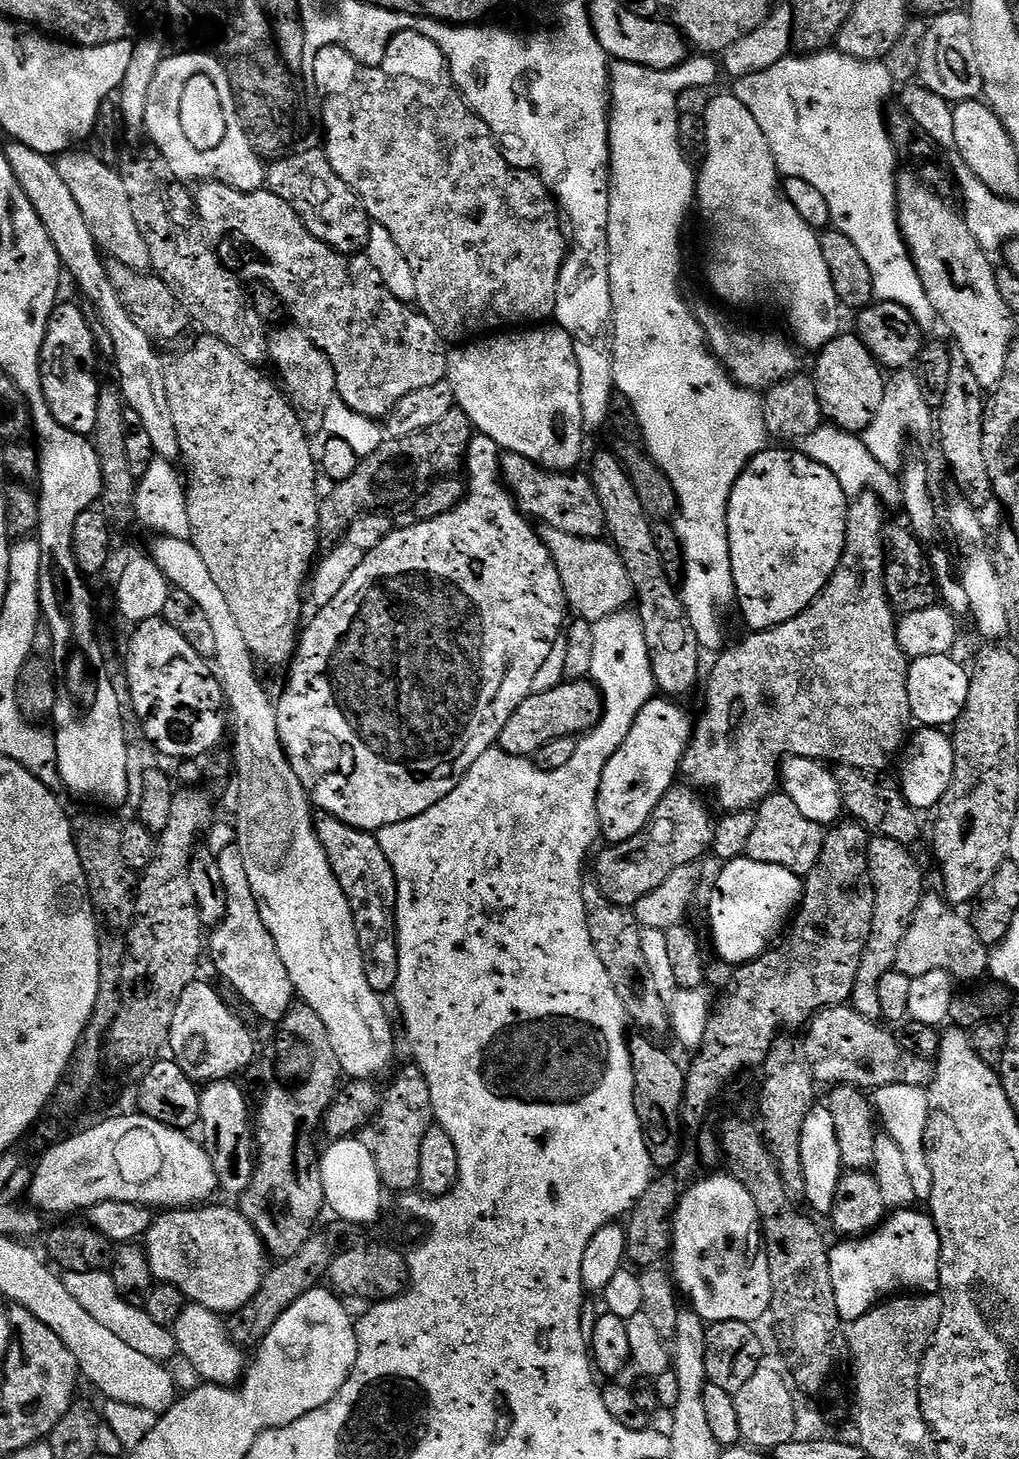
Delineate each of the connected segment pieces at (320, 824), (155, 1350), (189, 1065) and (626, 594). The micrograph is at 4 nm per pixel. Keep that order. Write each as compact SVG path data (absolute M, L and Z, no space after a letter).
M320 812L316 816L316 832L324 843L334 874L356 916L370 986L378 993L391 993L399 980L400 970L400 943L396 937L396 903L400 897L400 887L391 860L373 833L350 826L328 812Z
M69 1271L66 1276L68 1289L87 1309L96 1320L102 1322L107 1328L114 1330L116 1334L123 1337L128 1344L135 1349L142 1350L161 1362L168 1362L177 1355L178 1343L175 1331L169 1325L159 1324L143 1307L131 1304L131 1299L122 1298L118 1291L117 1281L112 1276L108 1277L107 1271L99 1272L74 1272Z
M204 978L196 979L193 984L190 986L186 986L186 990L182 994L182 998L178 1002L178 1010L174 1014L174 1022L172 1023L172 1032L168 1035L168 1044L170 1045L170 1049L172 1048L171 1055L174 1057L177 1064L180 1065L180 1069L184 1071L184 1073L190 1077L191 1080L195 1080L197 1082L211 1082L214 1080L230 1080L236 1077L239 1077L239 1072L244 1072L248 1067L251 1066L252 1063L256 1060L256 1040L252 1037L252 1032L247 1028L246 1025L240 1021L240 1016L235 1012L234 1009L231 1008L230 1005L227 1004L226 1001L220 997L220 992L215 988L212 984L207 984L204 981Z
M549 527L547 531L543 533L544 545L552 551L552 556L560 570L560 577L564 582L564 590L571 611L576 612L575 615L579 619L595 622L602 618L610 618L610 614L625 611L631 605L628 603L633 603L634 589L630 570L626 568L626 562L615 544L604 538L592 539L586 536L575 536L562 531L561 528Z

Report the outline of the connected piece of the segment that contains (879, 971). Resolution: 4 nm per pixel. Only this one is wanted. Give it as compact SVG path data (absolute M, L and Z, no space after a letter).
M877 835L870 844L872 877L878 891L876 914L872 923L872 934L868 943L868 951L864 954L863 964L860 965L860 978L856 981L856 988L852 992L852 999L850 1001L851 1007L856 1008L863 1016L873 1018L883 1017L882 1002L878 1000L878 986L882 982L884 975L895 969L896 959L898 958L898 946L902 946L902 938L906 938L906 930L926 895L924 872L920 869L920 864L916 861L916 856L911 852L912 850L909 845L903 844L898 840L891 840L889 836Z

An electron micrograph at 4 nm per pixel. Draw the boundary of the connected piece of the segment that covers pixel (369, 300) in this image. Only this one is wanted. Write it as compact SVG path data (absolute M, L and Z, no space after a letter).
M204 182L197 188L200 188L194 192L197 211L207 231L217 232L224 239L223 259L235 266L245 281L256 280L252 282L271 288L284 301L287 311L301 320L297 321L306 326L317 346L332 359L336 367L336 390L346 405L360 415L384 418L408 394L414 394L414 390L445 383L450 348L440 337L437 321L409 301L394 298L367 255L338 252L314 238L295 208L270 191L243 192L215 182Z

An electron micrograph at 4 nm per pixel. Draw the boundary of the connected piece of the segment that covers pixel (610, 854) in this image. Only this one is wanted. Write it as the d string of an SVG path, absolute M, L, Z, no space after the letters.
M677 783L664 795L648 825L634 834L634 838L605 847L596 864L596 872L600 875L600 888L604 891L601 893L612 903L632 908L639 900L646 898L650 890L658 890L658 886L662 886L662 882L666 882L674 870L696 864L707 852L713 851L717 821L712 821L708 804L700 797L703 795L695 787L683 783Z

